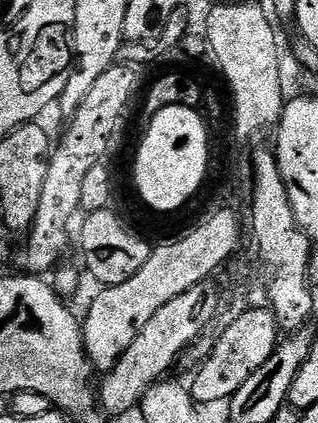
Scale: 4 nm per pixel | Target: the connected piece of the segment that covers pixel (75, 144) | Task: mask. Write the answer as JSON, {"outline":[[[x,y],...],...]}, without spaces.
{"outline":[[[113,67],[104,70],[100,78],[96,78],[96,83],[92,85],[92,90],[88,90],[88,98],[80,102],[80,106],[69,117],[70,129],[66,132],[66,137],[62,141],[57,141],[56,147],[50,154],[50,165],[48,174],[44,182],[44,194],[40,194],[40,210],[36,214],[36,222],[31,226],[28,235],[25,237],[26,245],[18,252],[18,264],[23,273],[26,274],[46,274],[59,263],[58,256],[62,256],[72,244],[72,232],[70,236],[70,219],[80,212],[80,185],[84,182],[88,170],[92,166],[103,163],[107,159],[106,151],[110,148],[110,139],[118,132],[118,123],[122,120],[122,115],[126,112],[126,107],[130,104],[130,99],[134,96],[134,74],[133,67]]]}

